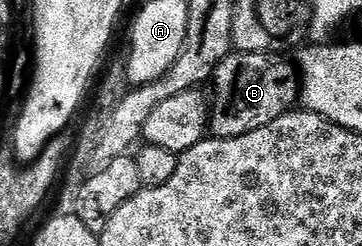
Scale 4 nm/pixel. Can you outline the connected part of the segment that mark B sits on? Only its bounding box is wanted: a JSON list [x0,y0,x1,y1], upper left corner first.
[208,51,300,140]

